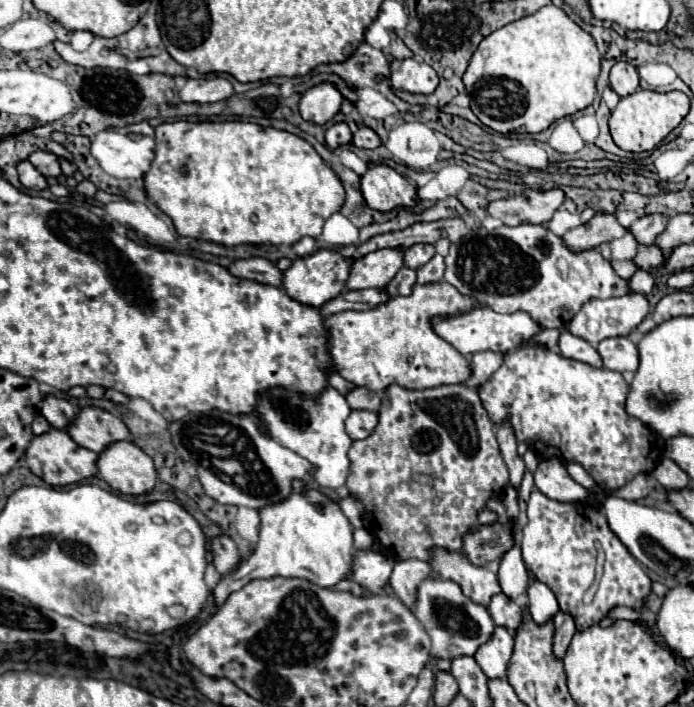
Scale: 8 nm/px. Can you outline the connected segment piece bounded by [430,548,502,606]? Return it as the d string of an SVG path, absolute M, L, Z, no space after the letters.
M436 548L430 566L448 580L454 580L464 596L468 596L474 604L488 606L492 596L500 594L502 588L498 584L498 576L494 572L486 572L482 566L472 566L466 558L458 556L456 552L446 552Z

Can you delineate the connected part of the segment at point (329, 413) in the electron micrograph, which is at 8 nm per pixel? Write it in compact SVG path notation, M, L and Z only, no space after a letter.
M272 388L270 392L262 394L262 400L258 402L258 414L266 422L268 434L282 446L312 462L318 468L314 474L318 484L326 488L344 486L348 476L348 450L352 440L344 430L344 420L350 416L350 412L352 410L346 404L346 398L334 388L328 388L318 400L298 396L286 388Z

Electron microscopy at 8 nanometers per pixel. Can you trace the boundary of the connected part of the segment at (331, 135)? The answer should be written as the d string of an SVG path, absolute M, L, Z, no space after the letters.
M344 122L334 124L334 126L330 126L330 128L326 130L326 144L328 144L328 148L332 148L332 150L348 144L350 140L352 140L352 132L350 132L348 124L344 124Z

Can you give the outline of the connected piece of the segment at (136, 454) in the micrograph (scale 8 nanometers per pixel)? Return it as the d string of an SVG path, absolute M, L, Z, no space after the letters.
M116 442L106 448L98 458L98 474L126 496L148 494L158 482L154 462L132 442Z

